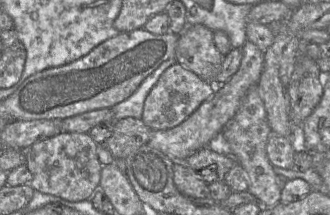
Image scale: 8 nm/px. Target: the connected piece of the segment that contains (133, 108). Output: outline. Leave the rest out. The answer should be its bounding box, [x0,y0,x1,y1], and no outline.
[111,57,177,120]

